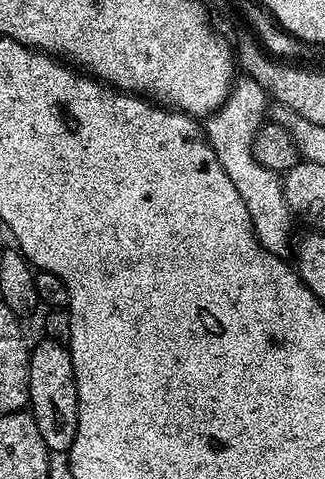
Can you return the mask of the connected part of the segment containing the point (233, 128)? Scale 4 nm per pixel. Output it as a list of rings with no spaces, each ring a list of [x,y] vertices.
[[[246,79],[243,82],[243,85],[241,82],[237,86],[232,99],[227,101],[217,113],[207,118],[204,132],[216,153],[216,159],[220,159],[220,167],[228,171],[228,179],[232,179],[240,199],[244,199],[244,207],[248,207],[248,215],[254,224],[258,241],[272,255],[285,258],[286,252],[289,249],[291,252],[292,249],[290,232],[293,231],[294,225],[290,222],[290,217],[292,218],[290,204],[287,203],[282,190],[282,177],[268,167],[262,166],[253,154],[253,141],[268,117],[266,116],[268,94],[255,81]]]

